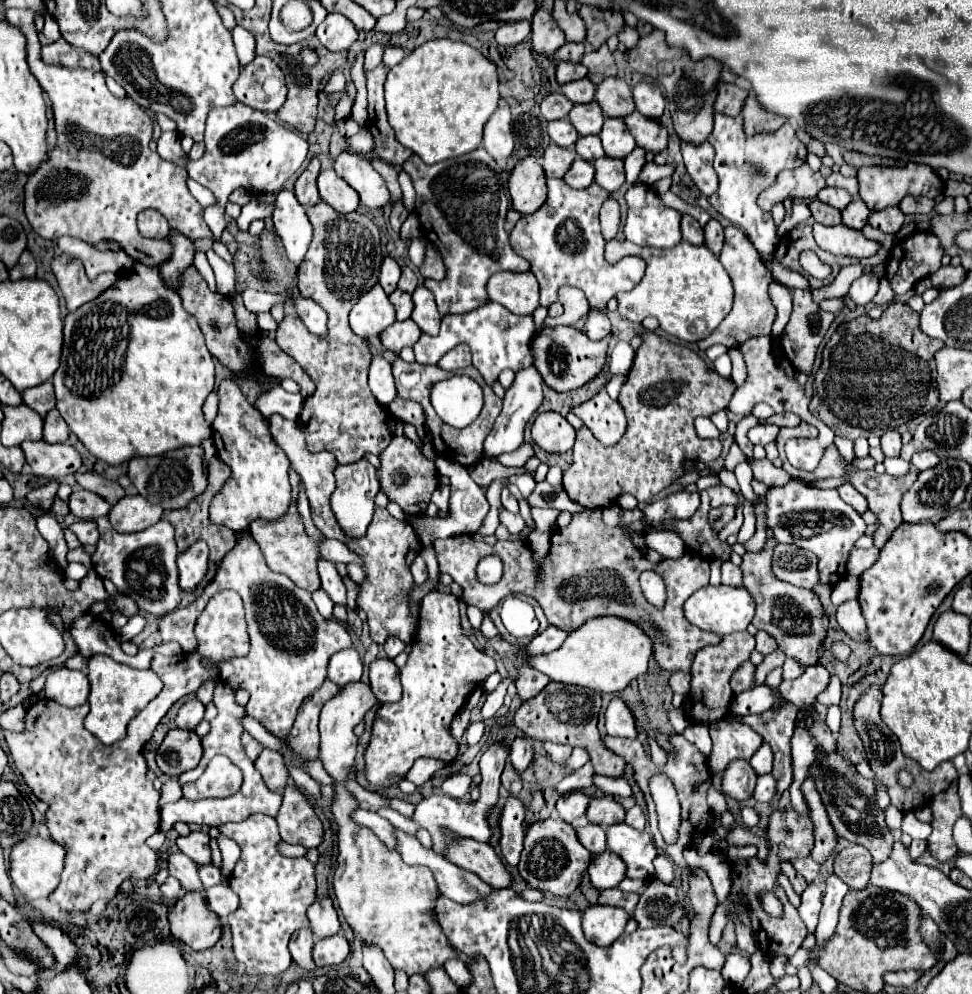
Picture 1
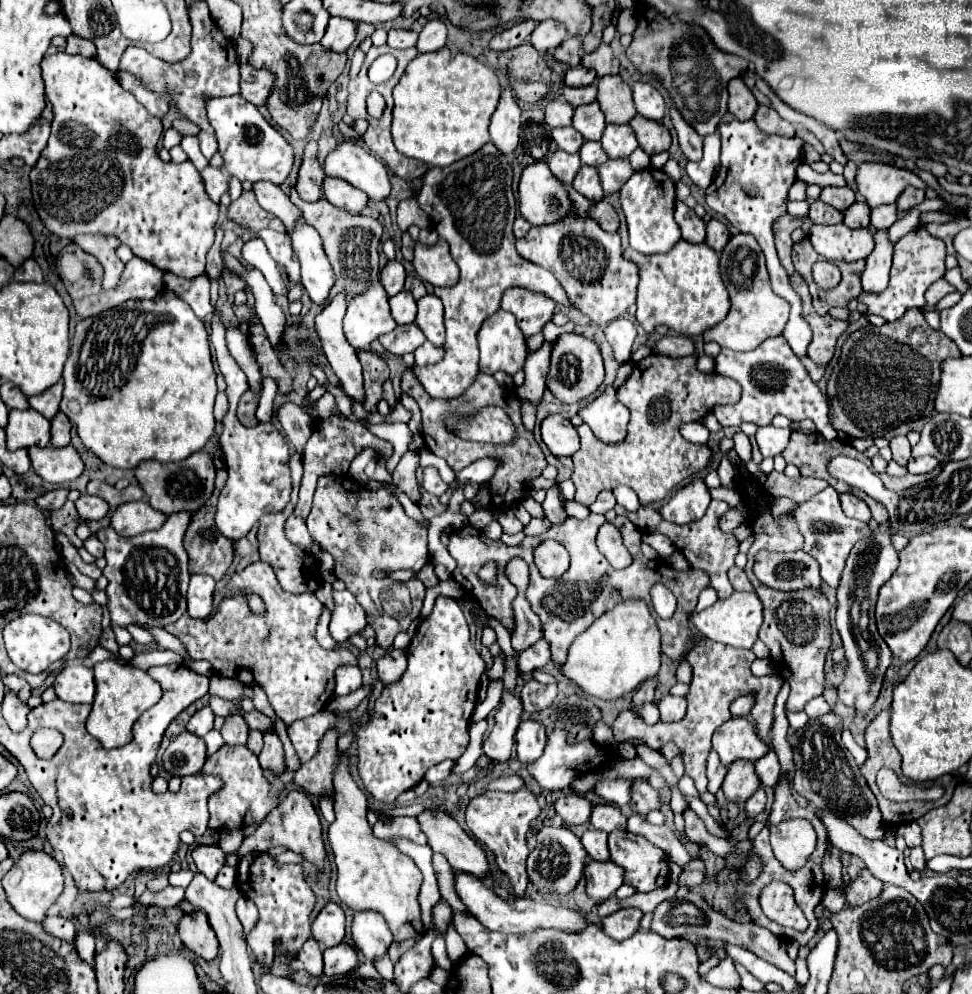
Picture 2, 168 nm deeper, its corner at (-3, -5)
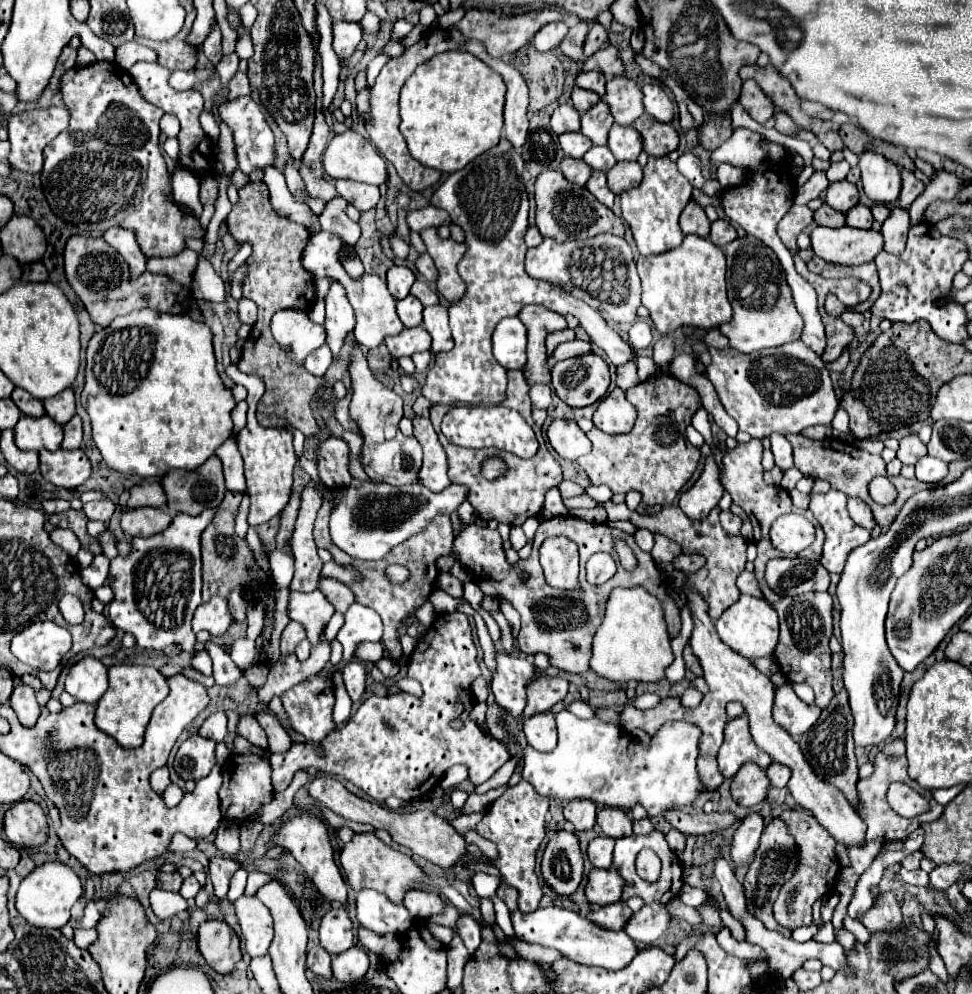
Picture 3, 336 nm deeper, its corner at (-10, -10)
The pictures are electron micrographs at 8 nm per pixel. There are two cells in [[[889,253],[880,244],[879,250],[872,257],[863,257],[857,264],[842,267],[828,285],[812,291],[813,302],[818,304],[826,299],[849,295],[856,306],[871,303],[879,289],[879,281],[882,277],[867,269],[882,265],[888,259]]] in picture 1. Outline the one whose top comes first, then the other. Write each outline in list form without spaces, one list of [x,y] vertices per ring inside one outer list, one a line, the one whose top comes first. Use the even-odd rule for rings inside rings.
[[[880,244],[879,250],[875,255],[872,255],[872,257],[863,257],[857,264],[842,267],[835,279],[832,279],[828,285],[812,291],[813,302],[818,304],[826,299],[847,296],[853,280],[860,277],[865,270],[882,265],[886,262],[886,259],[888,259],[889,253],[890,252]]]
[[[865,270],[860,277],[853,280],[848,295],[854,305],[864,306],[871,303],[873,297],[876,295],[875,293],[877,293],[879,289],[879,281],[881,281],[881,278],[878,274]]]

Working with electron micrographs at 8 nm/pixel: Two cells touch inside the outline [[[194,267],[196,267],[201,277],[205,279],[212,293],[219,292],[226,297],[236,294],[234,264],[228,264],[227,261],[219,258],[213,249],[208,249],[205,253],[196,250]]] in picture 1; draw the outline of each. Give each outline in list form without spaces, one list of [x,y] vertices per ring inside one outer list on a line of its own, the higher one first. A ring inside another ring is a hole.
[[[208,249],[205,253],[214,272],[217,291],[226,297],[236,294],[236,271],[234,270],[234,264],[228,264],[227,261],[219,258],[213,249]]]
[[[196,250],[194,258],[194,267],[196,267],[197,272],[199,272],[201,277],[205,279],[207,286],[209,286],[209,290],[211,290],[212,293],[218,293],[217,283],[215,281],[213,269],[211,269],[212,267],[209,264],[209,261],[205,255],[206,253],[200,250]]]

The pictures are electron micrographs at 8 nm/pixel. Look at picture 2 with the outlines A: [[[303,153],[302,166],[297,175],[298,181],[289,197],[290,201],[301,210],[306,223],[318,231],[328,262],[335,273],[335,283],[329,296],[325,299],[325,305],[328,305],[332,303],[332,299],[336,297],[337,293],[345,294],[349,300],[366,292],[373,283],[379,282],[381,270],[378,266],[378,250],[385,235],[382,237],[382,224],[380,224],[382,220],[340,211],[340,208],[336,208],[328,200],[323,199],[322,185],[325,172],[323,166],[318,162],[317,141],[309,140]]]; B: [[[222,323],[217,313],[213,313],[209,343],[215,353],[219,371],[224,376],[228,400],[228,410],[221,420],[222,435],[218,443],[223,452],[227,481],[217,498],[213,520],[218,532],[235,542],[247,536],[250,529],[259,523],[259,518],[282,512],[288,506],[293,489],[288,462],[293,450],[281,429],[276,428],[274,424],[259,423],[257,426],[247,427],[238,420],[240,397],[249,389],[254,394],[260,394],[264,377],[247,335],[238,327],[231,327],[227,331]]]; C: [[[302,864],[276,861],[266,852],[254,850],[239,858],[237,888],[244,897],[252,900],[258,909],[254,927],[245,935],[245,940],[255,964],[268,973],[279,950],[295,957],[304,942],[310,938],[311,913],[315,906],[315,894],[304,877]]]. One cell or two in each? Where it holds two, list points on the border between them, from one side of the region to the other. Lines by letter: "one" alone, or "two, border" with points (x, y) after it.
A: two, border (295, 188), (297, 194), (306, 201), (315, 201), (322, 198)
B: two, border (226, 330), (224, 341), (227, 350), (245, 375), (249, 388)
C: one

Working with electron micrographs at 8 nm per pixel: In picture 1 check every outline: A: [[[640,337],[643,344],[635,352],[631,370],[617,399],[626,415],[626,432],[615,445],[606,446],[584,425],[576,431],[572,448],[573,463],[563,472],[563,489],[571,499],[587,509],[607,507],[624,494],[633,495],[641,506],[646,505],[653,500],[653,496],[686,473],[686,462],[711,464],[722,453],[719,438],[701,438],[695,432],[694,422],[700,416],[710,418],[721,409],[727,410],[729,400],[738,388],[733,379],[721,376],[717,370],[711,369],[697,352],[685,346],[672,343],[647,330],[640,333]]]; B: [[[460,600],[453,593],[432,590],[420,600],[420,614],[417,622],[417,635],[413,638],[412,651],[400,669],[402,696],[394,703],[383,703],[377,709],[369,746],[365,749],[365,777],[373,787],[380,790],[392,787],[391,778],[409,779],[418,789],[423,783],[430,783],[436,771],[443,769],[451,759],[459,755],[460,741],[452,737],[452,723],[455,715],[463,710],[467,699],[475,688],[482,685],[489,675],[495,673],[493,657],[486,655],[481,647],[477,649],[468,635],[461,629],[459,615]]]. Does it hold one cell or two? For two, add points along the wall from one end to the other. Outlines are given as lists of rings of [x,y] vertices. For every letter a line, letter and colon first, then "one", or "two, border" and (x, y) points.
A: one
B: two, border (447, 763), (443, 760), (426, 756), (417, 758), (406, 772), (407, 777)

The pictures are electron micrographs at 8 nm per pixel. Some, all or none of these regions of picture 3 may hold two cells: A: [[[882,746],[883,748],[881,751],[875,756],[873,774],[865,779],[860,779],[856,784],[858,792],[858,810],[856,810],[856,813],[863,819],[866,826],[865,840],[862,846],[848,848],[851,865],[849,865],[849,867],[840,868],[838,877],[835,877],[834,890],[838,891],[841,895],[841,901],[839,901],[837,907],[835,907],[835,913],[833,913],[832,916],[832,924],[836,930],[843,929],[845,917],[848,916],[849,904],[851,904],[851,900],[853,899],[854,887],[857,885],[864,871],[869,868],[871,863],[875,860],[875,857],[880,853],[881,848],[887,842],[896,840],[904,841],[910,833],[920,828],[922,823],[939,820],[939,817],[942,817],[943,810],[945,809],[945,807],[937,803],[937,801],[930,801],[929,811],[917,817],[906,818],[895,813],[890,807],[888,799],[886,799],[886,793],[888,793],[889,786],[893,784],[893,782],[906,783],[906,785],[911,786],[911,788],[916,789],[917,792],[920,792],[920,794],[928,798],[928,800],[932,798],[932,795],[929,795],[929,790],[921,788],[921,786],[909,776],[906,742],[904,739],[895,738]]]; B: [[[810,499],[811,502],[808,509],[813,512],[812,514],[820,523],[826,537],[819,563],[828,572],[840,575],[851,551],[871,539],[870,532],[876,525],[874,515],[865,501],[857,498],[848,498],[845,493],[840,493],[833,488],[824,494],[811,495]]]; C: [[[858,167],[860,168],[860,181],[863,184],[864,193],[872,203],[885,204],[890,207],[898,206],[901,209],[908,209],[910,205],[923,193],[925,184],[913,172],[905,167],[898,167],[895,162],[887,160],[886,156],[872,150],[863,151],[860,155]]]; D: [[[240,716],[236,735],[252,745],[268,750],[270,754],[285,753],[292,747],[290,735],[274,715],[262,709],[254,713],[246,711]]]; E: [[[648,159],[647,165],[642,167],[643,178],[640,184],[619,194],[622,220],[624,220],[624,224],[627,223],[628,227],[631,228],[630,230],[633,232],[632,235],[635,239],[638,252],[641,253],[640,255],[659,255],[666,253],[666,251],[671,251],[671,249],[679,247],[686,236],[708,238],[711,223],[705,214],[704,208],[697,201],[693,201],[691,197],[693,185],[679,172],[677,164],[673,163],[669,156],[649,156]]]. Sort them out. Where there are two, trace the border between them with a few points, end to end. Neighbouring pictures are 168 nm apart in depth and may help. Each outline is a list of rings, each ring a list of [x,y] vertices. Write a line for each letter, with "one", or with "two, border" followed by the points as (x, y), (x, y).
A: one
B: two, border (848, 498), (848, 514), (869, 532)
C: two, border (898, 167), (900, 190), (895, 204)
D: two, border (253, 713), (266, 735), (268, 749)
E: two, border (691, 198), (682, 209), (678, 220), (679, 228), (685, 236)

